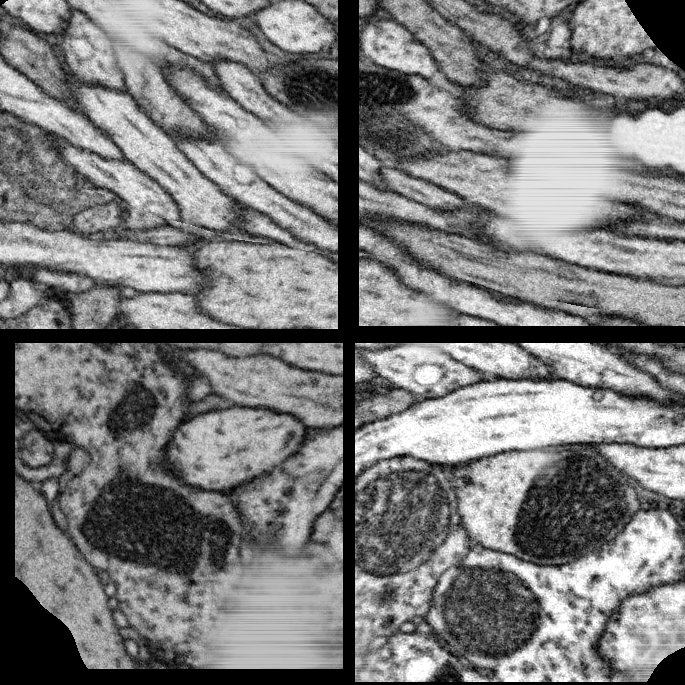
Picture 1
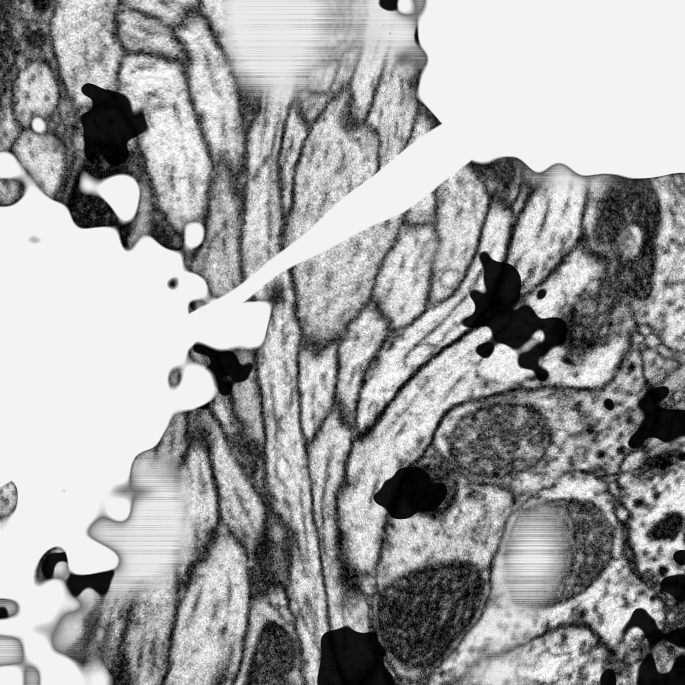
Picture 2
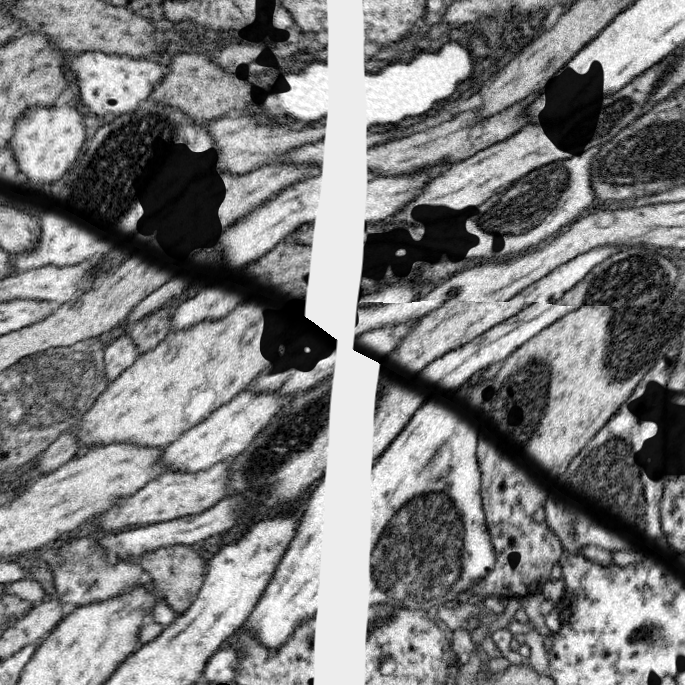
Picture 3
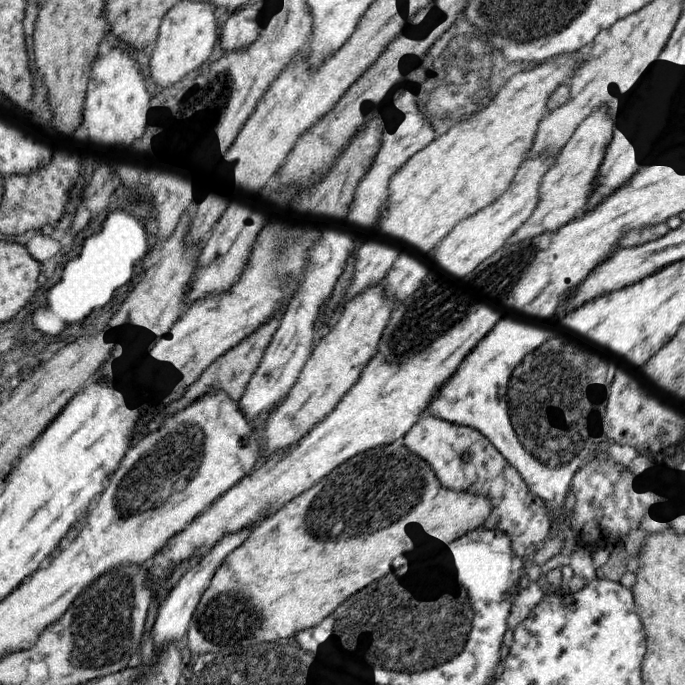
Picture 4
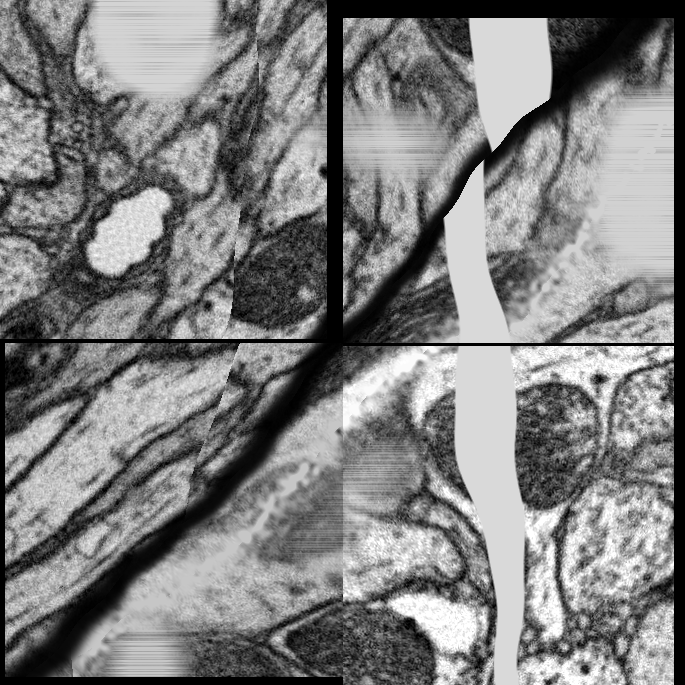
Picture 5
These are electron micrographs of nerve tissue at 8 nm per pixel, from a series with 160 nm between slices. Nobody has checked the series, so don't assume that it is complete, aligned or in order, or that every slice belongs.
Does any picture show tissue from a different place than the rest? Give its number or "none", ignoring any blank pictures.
none

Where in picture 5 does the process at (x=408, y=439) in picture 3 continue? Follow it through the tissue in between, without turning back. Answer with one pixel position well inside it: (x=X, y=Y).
(x=542, y=406)

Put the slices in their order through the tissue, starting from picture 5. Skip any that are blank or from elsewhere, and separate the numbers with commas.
5, 4, 3, 2, 1

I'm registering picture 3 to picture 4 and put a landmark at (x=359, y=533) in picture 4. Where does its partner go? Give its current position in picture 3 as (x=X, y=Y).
(x=545, y=420)

